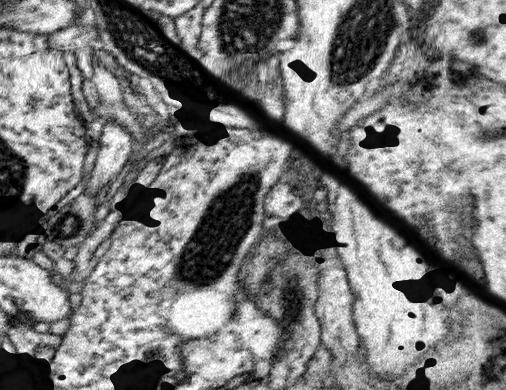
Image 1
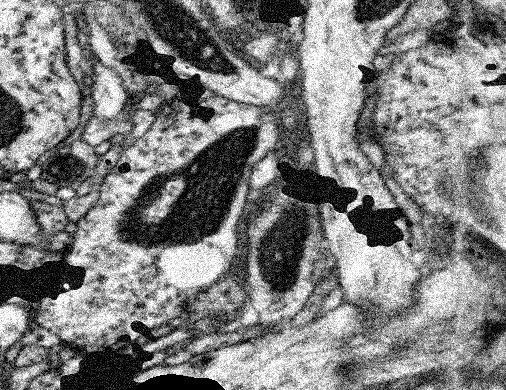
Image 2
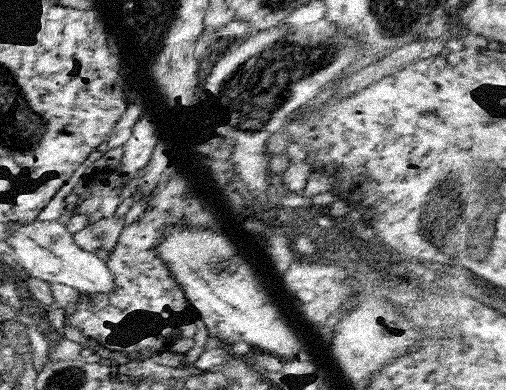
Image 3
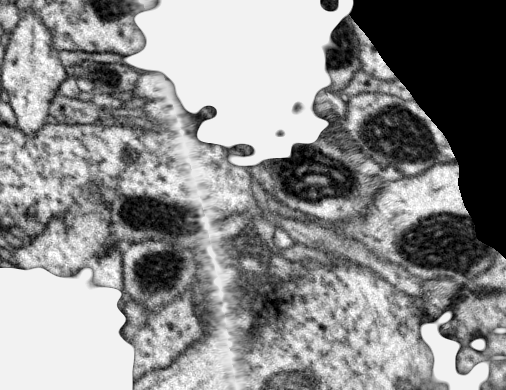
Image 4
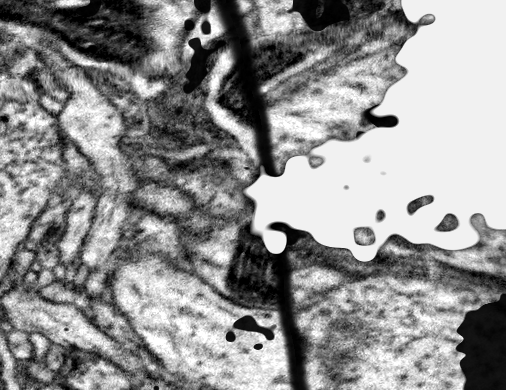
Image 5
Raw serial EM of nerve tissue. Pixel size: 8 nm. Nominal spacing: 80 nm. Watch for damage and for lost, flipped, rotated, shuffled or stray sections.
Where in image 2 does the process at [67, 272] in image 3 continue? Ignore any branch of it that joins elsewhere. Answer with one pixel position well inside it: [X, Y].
[8, 217]

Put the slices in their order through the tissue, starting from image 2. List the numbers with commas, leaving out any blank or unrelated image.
2, 1, 4, 3, 5

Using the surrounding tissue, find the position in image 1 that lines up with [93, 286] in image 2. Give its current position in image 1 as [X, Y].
[104, 342]

